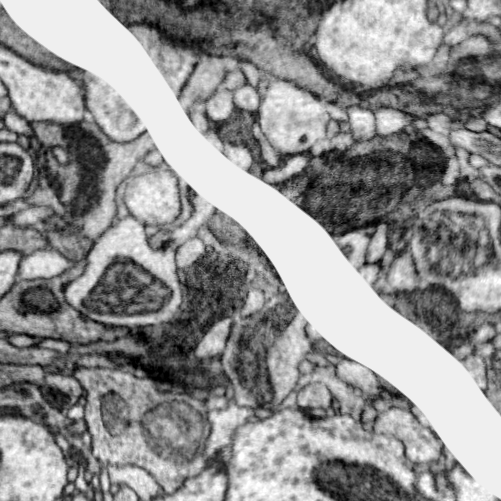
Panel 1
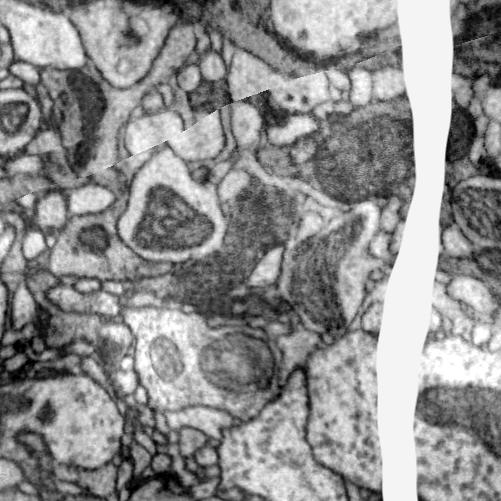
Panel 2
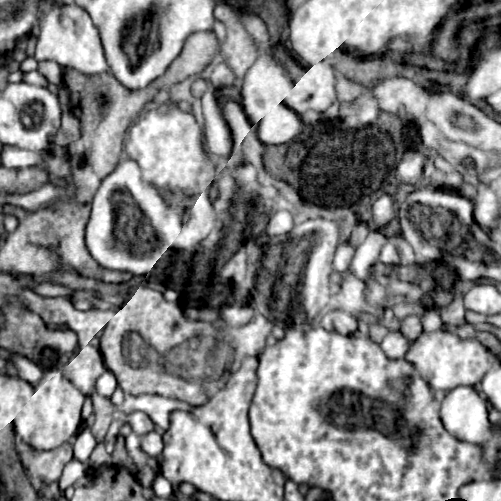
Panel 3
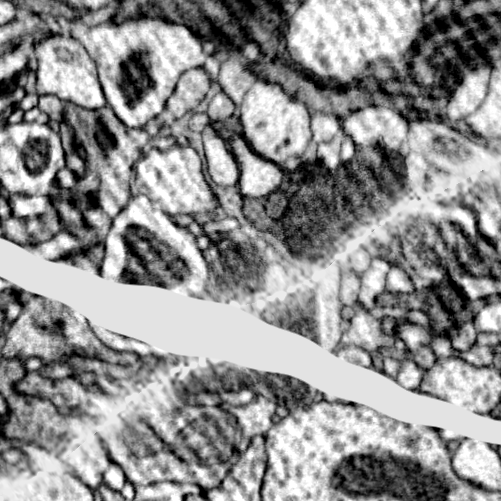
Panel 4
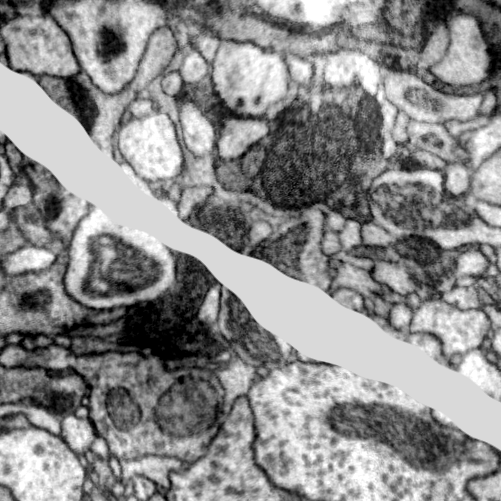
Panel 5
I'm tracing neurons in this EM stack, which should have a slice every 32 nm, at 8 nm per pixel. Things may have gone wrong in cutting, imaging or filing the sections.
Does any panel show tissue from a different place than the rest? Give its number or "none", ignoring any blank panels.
none

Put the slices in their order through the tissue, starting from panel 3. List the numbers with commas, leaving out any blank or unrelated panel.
3, 4, 5, 2, 1

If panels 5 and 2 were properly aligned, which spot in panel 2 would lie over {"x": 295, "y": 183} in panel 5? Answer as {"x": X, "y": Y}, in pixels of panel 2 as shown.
{"x": 351, "y": 177}

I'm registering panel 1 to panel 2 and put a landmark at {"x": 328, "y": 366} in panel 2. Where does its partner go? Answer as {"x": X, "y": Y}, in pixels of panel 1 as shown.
{"x": 254, "y": 439}

